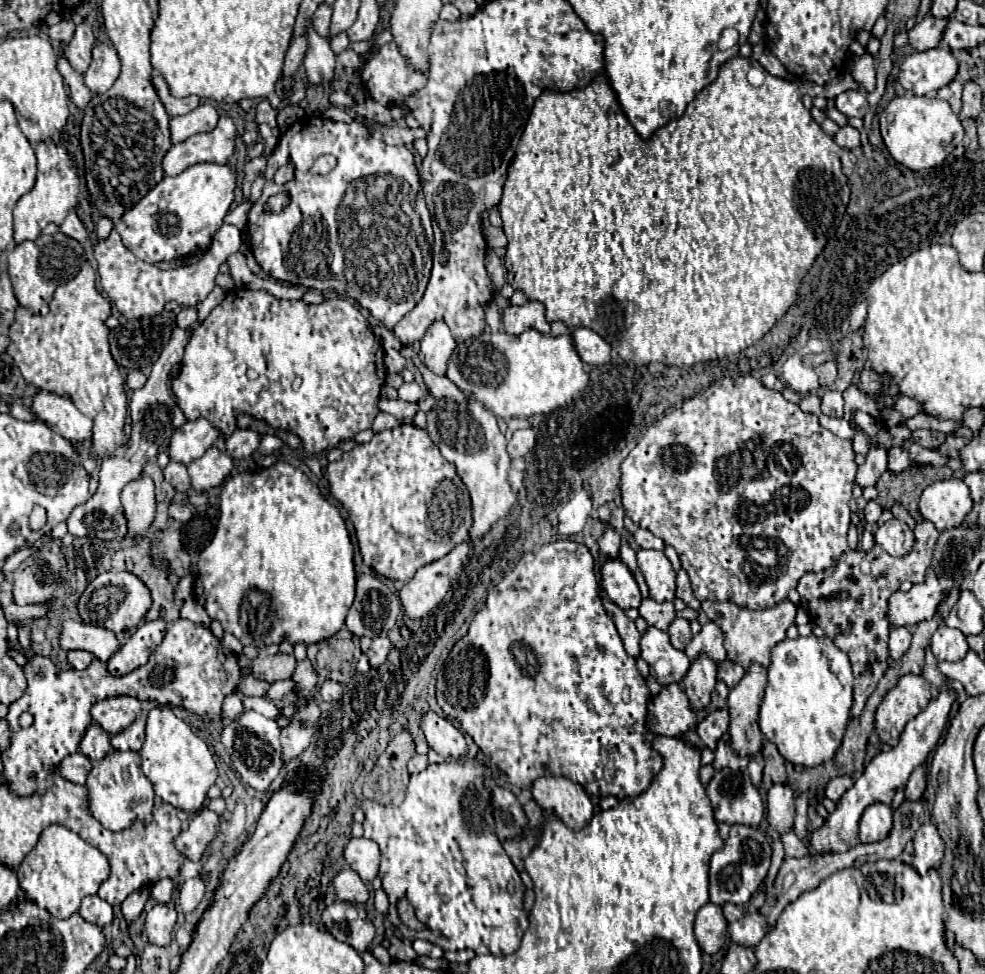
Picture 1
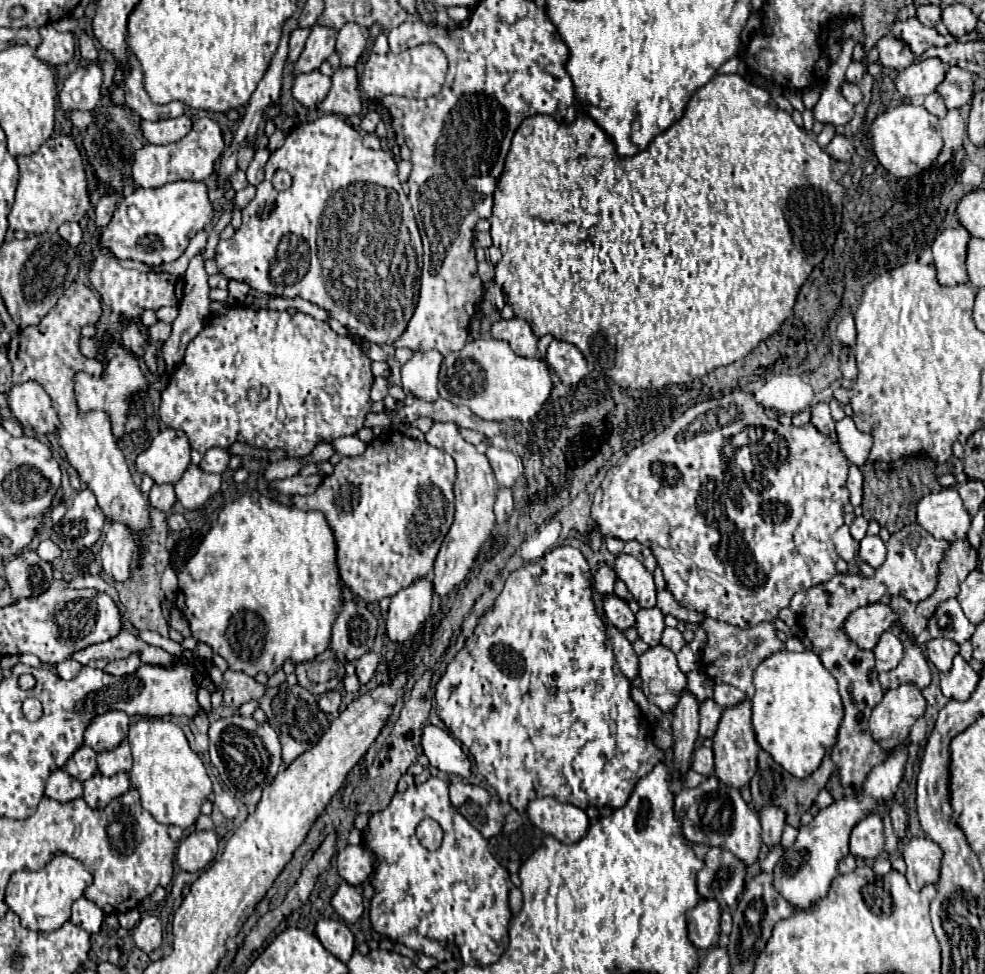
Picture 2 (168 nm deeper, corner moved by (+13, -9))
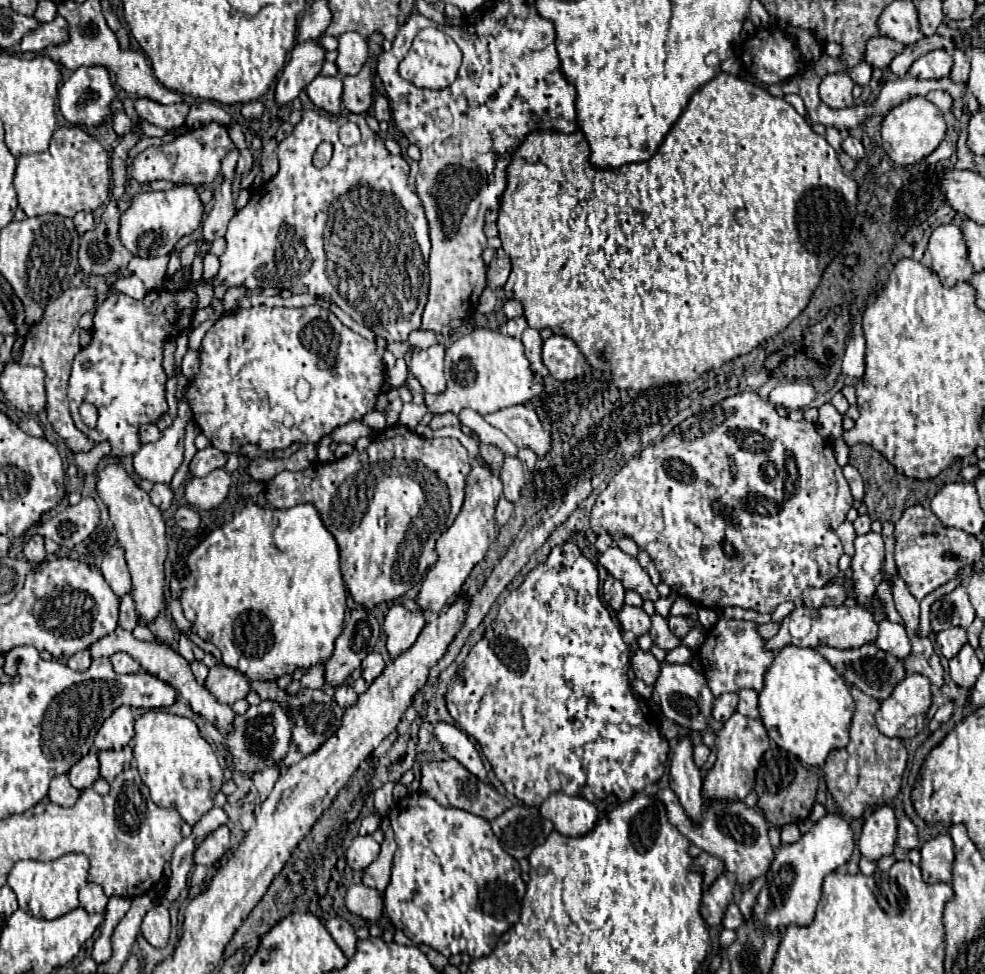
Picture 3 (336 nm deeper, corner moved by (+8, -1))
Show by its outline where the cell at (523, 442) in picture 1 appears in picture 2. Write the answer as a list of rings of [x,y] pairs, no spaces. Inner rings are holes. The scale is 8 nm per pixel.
[[[488,447],[486,457],[494,469],[498,485],[502,485],[502,487],[512,487],[516,483],[516,479],[522,475],[522,459],[512,451]]]

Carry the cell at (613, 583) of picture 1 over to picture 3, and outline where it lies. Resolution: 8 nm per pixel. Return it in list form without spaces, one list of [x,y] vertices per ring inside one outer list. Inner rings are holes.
[[[625,605],[617,617],[619,617],[623,631],[631,631],[631,633],[635,633],[635,637],[649,633],[649,629],[651,629],[651,617],[641,607]]]

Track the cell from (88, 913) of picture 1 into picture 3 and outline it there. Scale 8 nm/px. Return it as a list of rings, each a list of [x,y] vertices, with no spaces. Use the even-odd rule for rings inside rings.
[[[87,883],[79,891],[79,907],[83,907],[87,913],[99,913],[107,907],[107,895],[103,893],[101,885]]]

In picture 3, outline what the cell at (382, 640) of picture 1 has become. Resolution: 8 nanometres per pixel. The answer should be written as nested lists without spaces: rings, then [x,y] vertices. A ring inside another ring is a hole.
[[[369,653],[365,659],[363,659],[363,663],[361,663],[361,671],[363,671],[363,679],[367,681],[367,683],[373,683],[381,673],[383,673],[383,669],[385,669],[385,661],[383,661],[383,657],[379,655],[379,653]]]

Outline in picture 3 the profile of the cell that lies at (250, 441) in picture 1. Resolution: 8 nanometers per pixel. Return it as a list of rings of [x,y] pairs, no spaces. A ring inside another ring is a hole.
[[[209,445],[209,447],[199,449],[199,451],[195,453],[195,457],[193,457],[191,463],[189,463],[189,471],[191,471],[191,475],[195,475],[195,477],[205,477],[205,475],[211,473],[213,469],[225,467],[225,461],[227,461],[225,453],[221,453],[219,449],[215,449],[215,447]]]

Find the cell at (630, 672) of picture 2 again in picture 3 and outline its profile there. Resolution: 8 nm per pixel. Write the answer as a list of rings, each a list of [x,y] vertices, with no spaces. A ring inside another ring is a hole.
[[[641,649],[631,659],[633,671],[639,679],[643,679],[647,685],[655,685],[655,677],[659,677],[659,661],[651,653],[643,653]]]

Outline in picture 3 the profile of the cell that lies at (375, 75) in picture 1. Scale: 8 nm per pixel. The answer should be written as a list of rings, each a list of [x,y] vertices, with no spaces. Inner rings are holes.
[[[429,27],[429,29],[421,29],[419,35],[413,39],[409,55],[401,61],[399,71],[407,81],[415,83],[417,87],[443,89],[455,81],[459,65],[461,65],[461,51],[455,45],[455,41],[449,35],[445,35],[443,31]]]

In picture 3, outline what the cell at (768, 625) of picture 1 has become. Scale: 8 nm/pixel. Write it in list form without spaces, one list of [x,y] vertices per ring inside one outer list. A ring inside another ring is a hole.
[[[719,619],[717,625],[711,629],[709,635],[711,647],[703,649],[703,671],[709,683],[709,689],[715,697],[727,691],[739,691],[739,689],[755,689],[757,693],[763,689],[763,675],[769,669],[771,661],[775,659],[775,653],[765,649],[765,641],[757,633],[757,623],[753,621],[729,621]]]

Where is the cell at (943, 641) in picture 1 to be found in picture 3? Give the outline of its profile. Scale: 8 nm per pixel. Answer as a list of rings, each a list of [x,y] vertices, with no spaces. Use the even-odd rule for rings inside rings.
[[[951,627],[951,629],[945,629],[937,635],[937,643],[941,647],[941,653],[947,659],[951,659],[967,643],[967,633],[965,633],[963,627]]]

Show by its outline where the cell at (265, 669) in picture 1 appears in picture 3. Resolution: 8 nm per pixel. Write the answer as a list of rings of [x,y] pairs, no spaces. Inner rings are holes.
[[[215,665],[209,669],[205,687],[219,703],[233,705],[237,699],[245,699],[249,693],[249,677],[231,667]]]

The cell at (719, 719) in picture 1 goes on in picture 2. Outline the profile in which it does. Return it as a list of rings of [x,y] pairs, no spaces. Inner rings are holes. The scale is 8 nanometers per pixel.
[[[712,699],[700,703],[700,739],[714,737],[720,715],[722,715],[722,707],[716,705]]]

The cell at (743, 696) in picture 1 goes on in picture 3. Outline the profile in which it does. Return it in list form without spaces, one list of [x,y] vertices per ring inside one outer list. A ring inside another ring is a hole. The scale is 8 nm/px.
[[[733,713],[715,739],[717,761],[703,779],[703,797],[719,797],[719,801],[745,801],[755,785],[755,771],[763,753],[769,749],[769,737],[759,719],[747,719]]]

